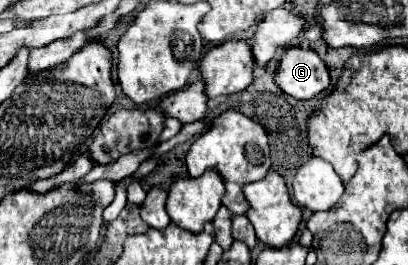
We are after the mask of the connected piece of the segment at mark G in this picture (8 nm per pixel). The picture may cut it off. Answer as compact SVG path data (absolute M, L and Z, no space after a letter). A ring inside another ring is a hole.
M292 46L280 58L274 82L296 100L310 100L330 86L330 74L314 50Z

